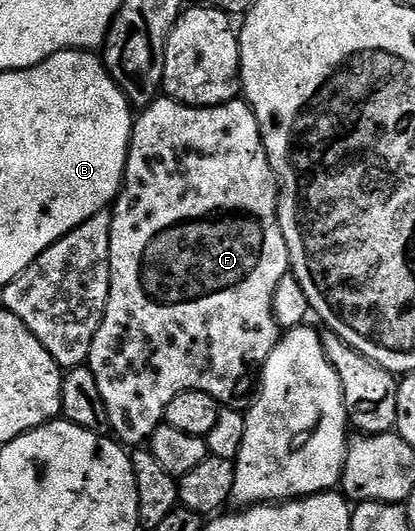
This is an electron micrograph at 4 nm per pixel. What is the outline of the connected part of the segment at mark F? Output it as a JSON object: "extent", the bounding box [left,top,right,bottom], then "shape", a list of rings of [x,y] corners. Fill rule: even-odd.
{"extent":[86,96,291,448],"shape":[[[160,96],[142,111],[134,119],[131,127],[131,143],[129,144],[129,152],[127,153],[127,167],[123,173],[123,188],[119,191],[119,197],[113,203],[113,213],[111,214],[111,235],[109,236],[109,268],[111,269],[111,283],[109,284],[109,300],[107,307],[103,313],[101,324],[97,328],[97,336],[93,336],[93,344],[91,351],[87,357],[86,365],[90,366],[93,372],[93,380],[97,380],[97,392],[101,392],[101,400],[105,404],[105,412],[107,413],[106,425],[111,426],[110,433],[124,447],[139,448],[150,439],[151,434],[158,426],[164,425],[163,417],[165,416],[165,408],[169,408],[169,400],[173,400],[173,396],[177,396],[181,392],[189,392],[196,390],[197,392],[209,392],[209,396],[213,396],[221,404],[231,404],[235,398],[235,393],[239,390],[239,385],[247,378],[247,373],[251,369],[262,367],[263,361],[273,352],[273,348],[279,344],[281,331],[278,324],[275,323],[275,317],[271,311],[273,304],[273,292],[277,288],[277,284],[281,284],[281,280],[288,277],[291,269],[291,261],[289,260],[289,252],[285,244],[285,236],[279,227],[279,183],[276,179],[273,168],[267,159],[267,150],[263,147],[261,140],[261,132],[259,125],[255,119],[255,113],[246,101],[236,100],[234,102],[226,102],[223,106],[185,106],[181,102],[175,102],[172,98]]]}

